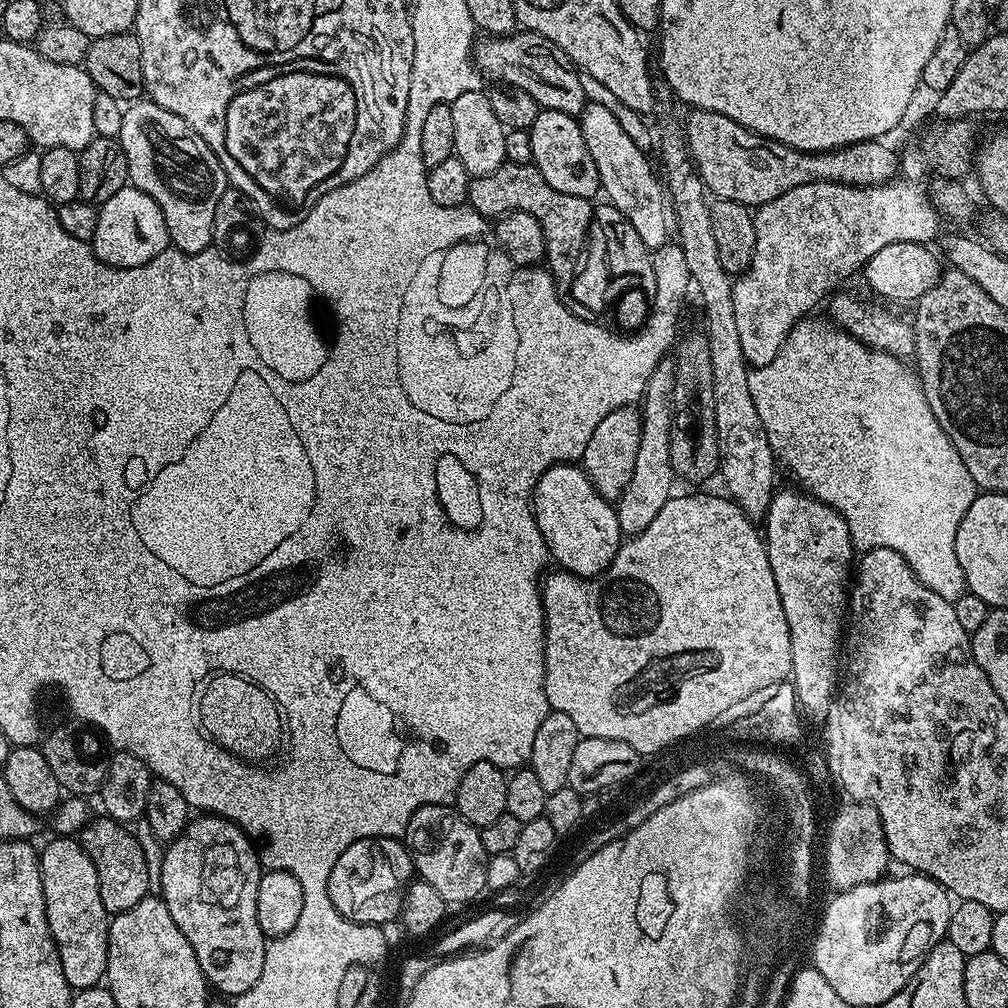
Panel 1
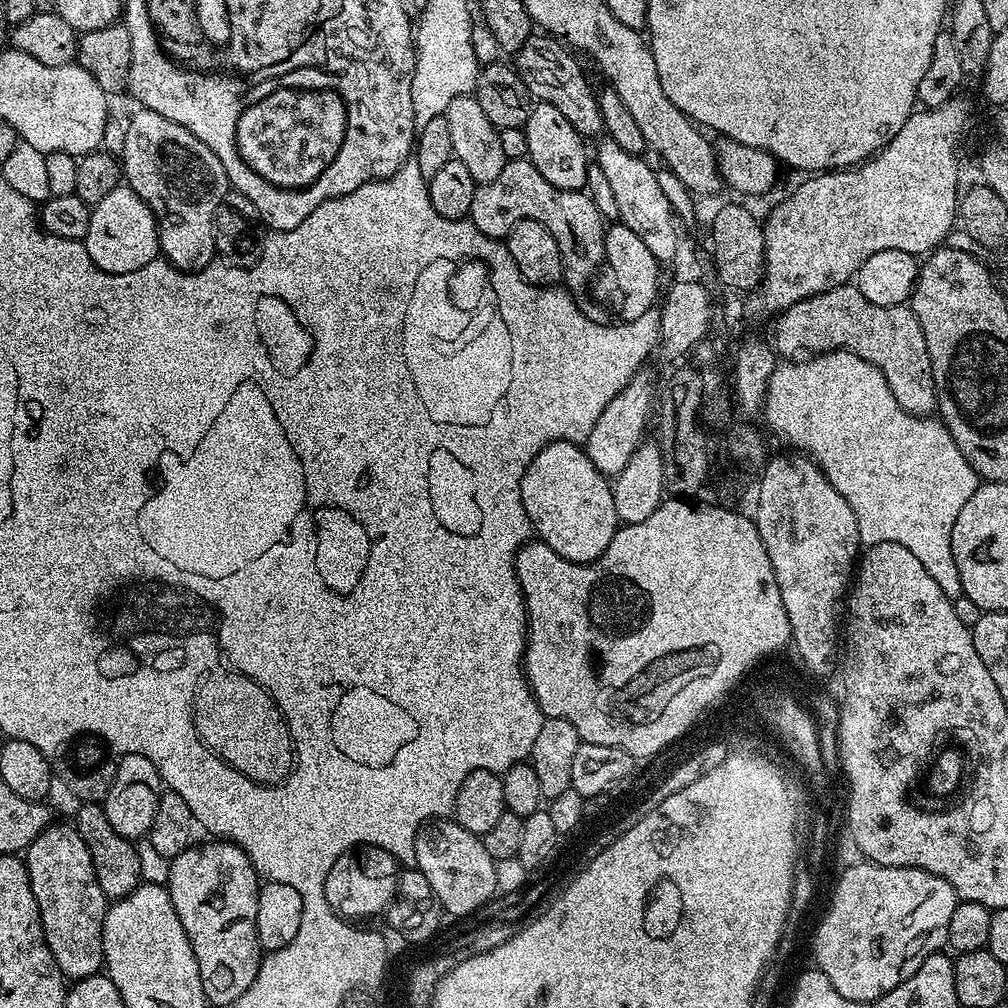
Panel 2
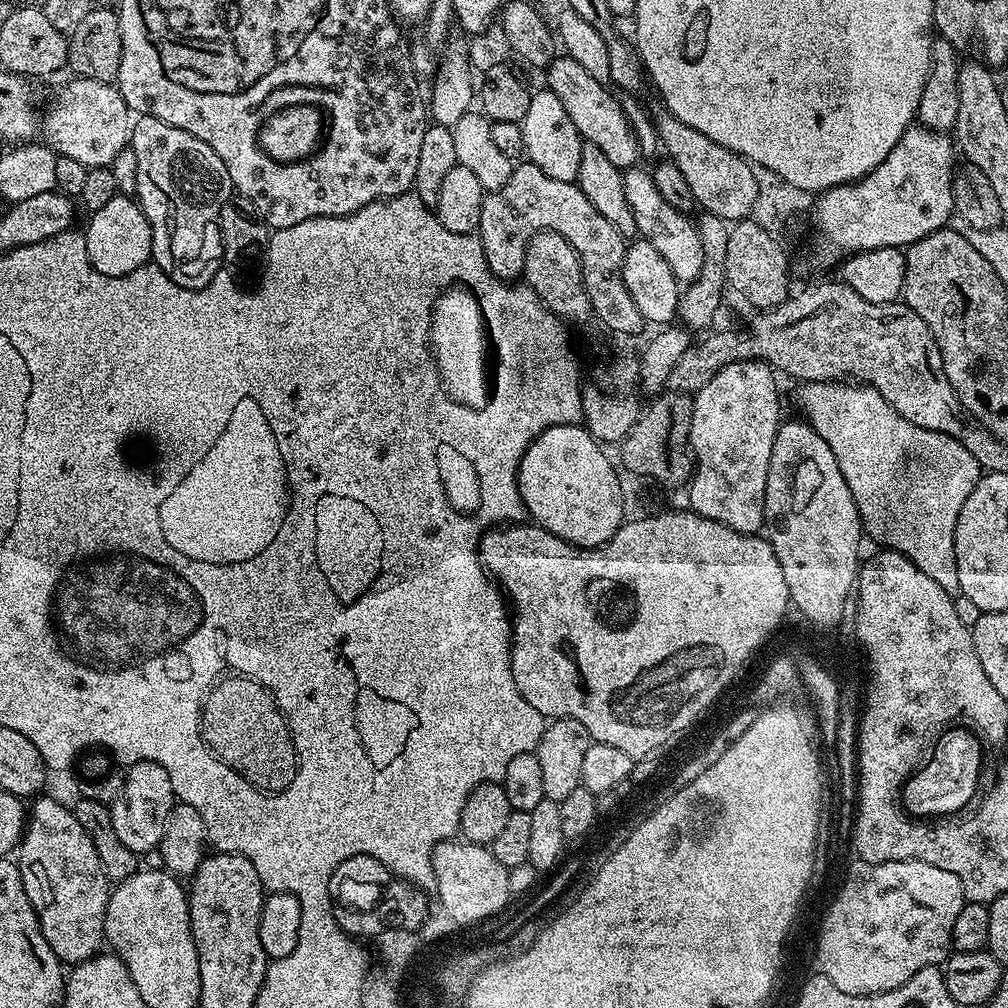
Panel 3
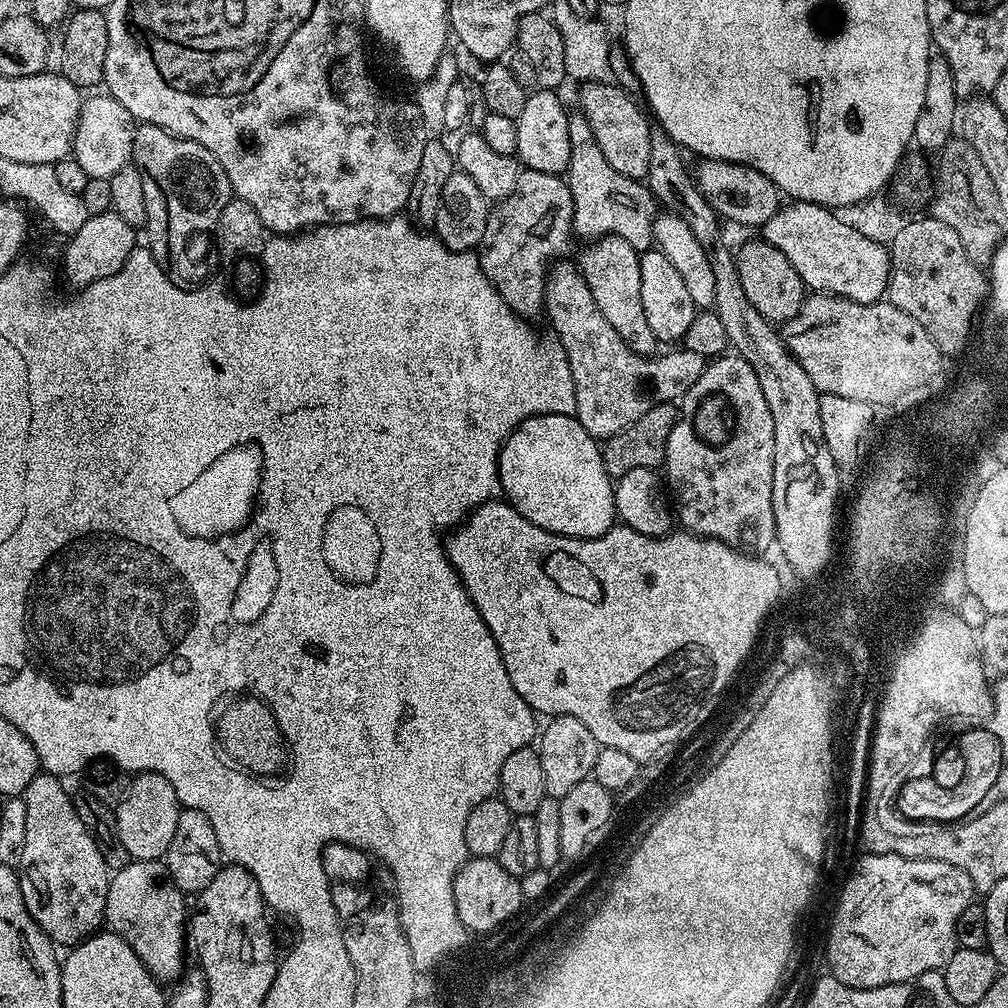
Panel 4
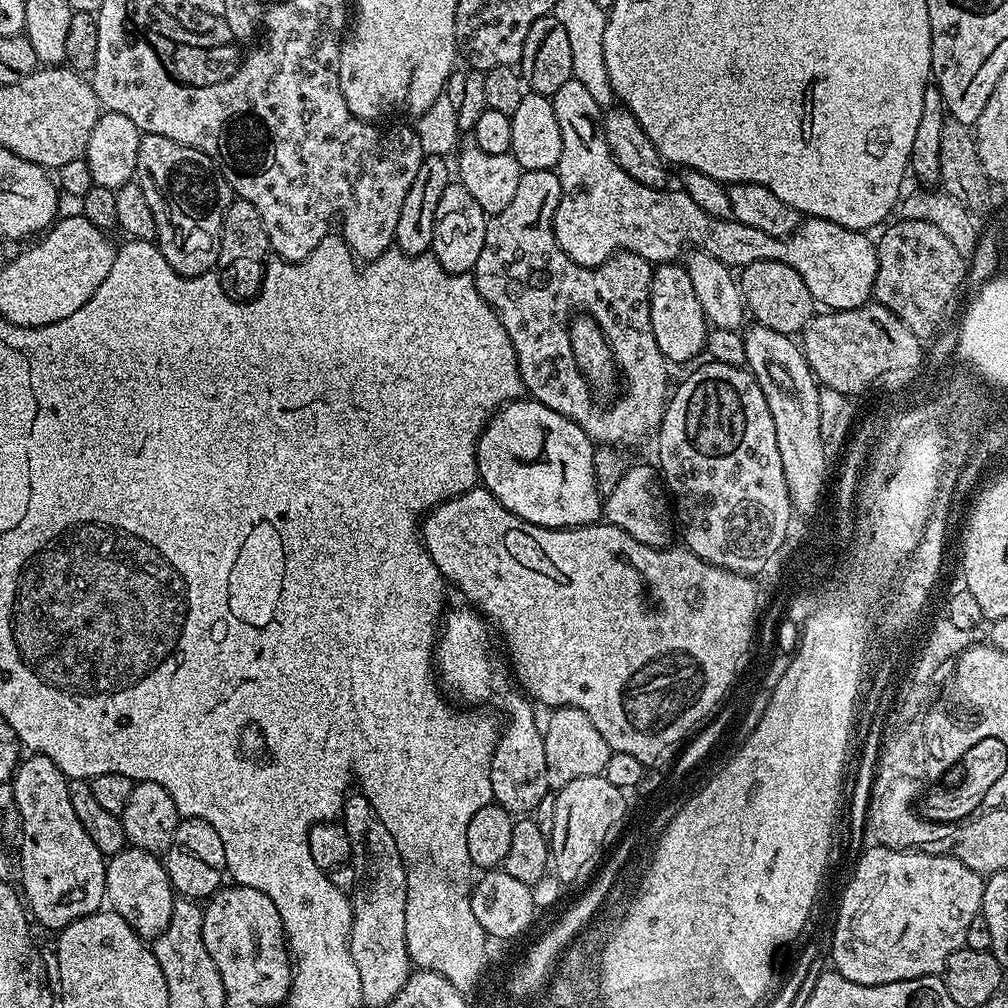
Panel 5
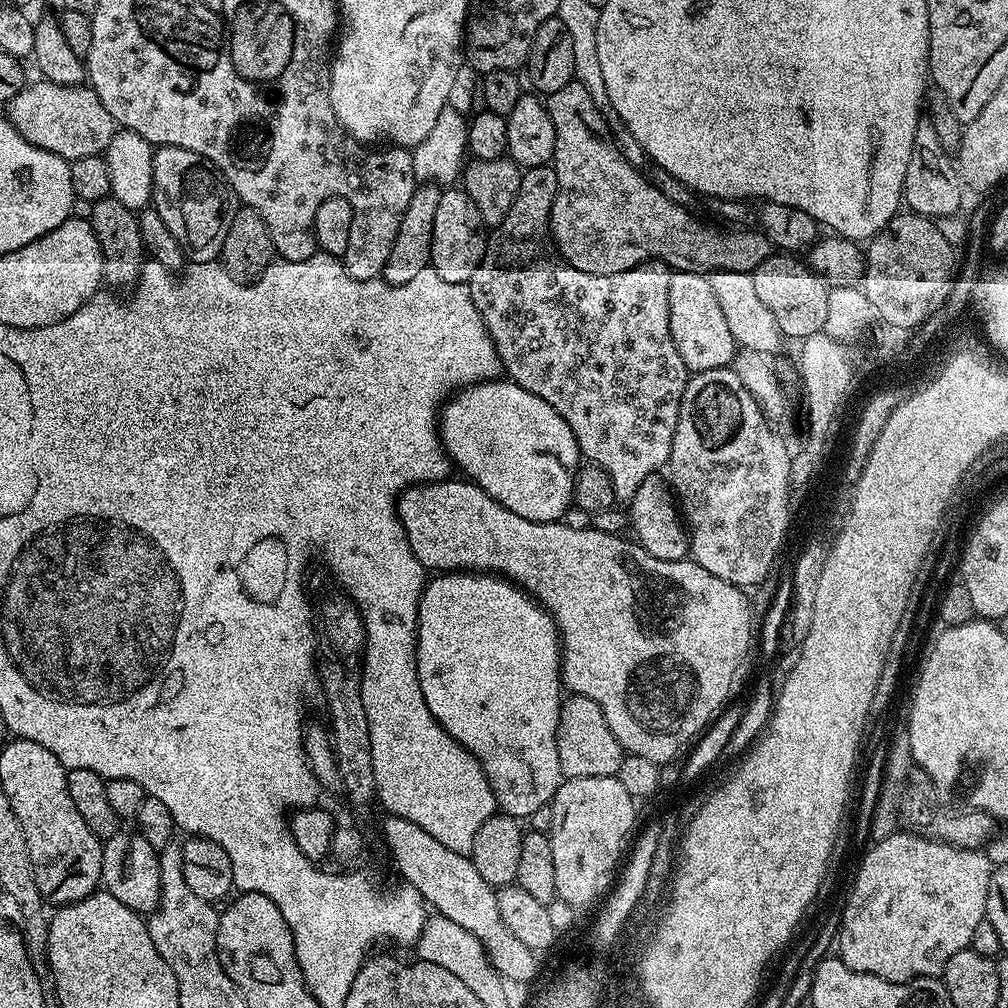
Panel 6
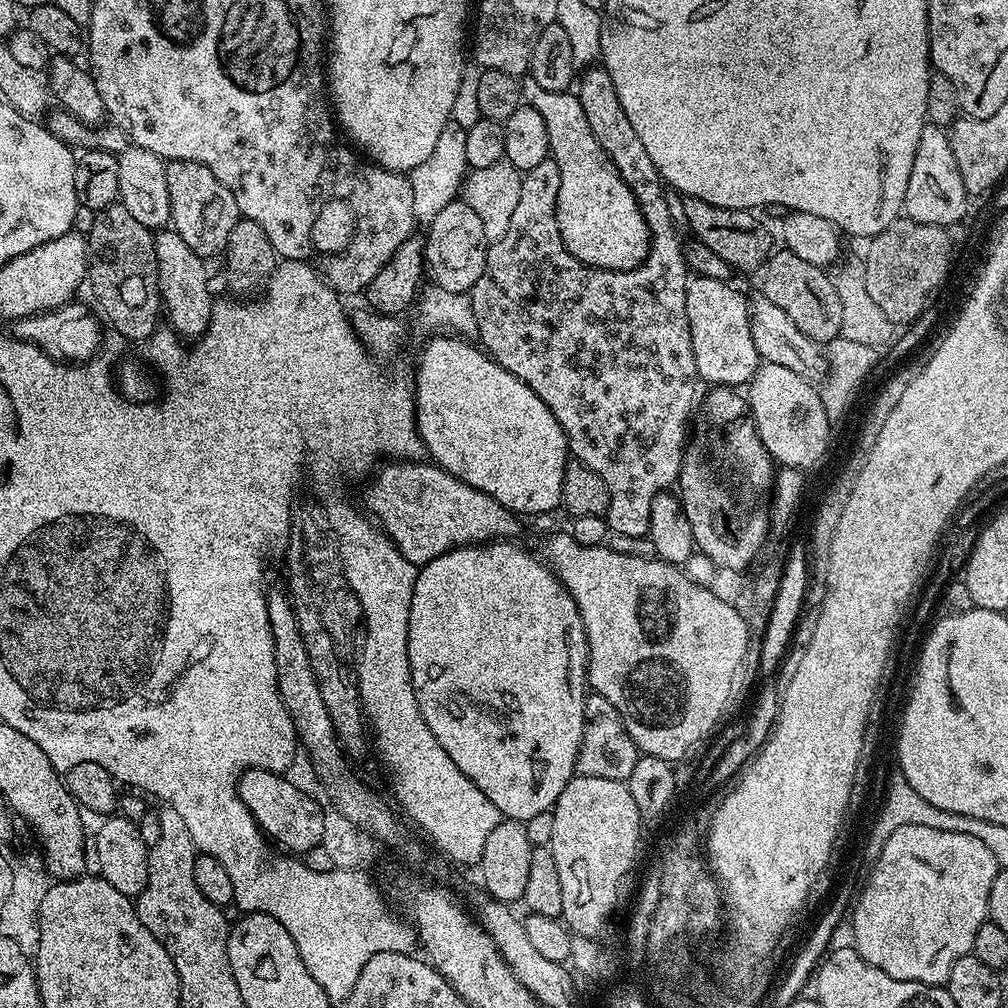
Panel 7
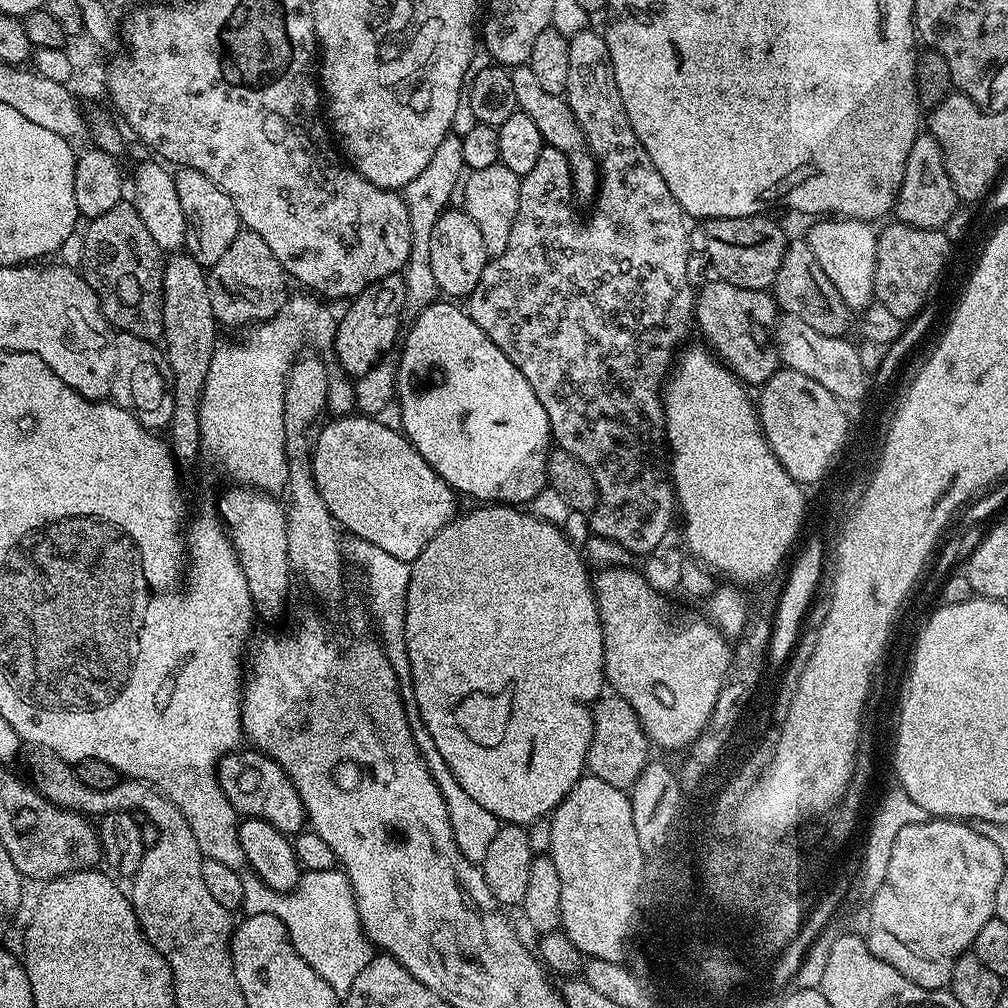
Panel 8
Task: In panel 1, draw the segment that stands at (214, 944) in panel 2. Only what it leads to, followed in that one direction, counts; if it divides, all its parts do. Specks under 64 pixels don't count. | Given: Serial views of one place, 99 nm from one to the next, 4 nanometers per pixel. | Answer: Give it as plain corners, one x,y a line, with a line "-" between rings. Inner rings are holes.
200,814
197,817
197,820
196,817
189,819
188,824
184,827
184,833
165,847
168,849
165,850
164,861
160,864
160,889
158,889
158,892
170,910
170,918
174,918
178,930
182,930
182,934
186,934
186,942
190,942
190,946
194,946
198,966
202,966
202,974
208,980
209,985
215,991
217,988
222,995
235,998
246,994
246,990
250,990
250,986
254,986
258,982
258,977
262,974
262,962
264,961
264,949
266,947
266,938
258,926
258,882
262,875
262,865
252,841
244,835
244,831
238,825
232,824
222,816

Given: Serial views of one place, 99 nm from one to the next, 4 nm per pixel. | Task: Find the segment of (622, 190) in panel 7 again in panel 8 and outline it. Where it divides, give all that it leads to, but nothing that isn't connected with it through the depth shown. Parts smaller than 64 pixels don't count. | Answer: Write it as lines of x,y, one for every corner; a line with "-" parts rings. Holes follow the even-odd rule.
521,66
511,69
511,74
517,109
525,112
533,120
534,126
538,126
538,134
542,134
547,147
557,148
563,156
567,156
572,171
572,191
575,199
577,201
590,199
596,192
596,160
584,145
584,132
576,125
577,113
572,111
564,96
546,94
534,70

